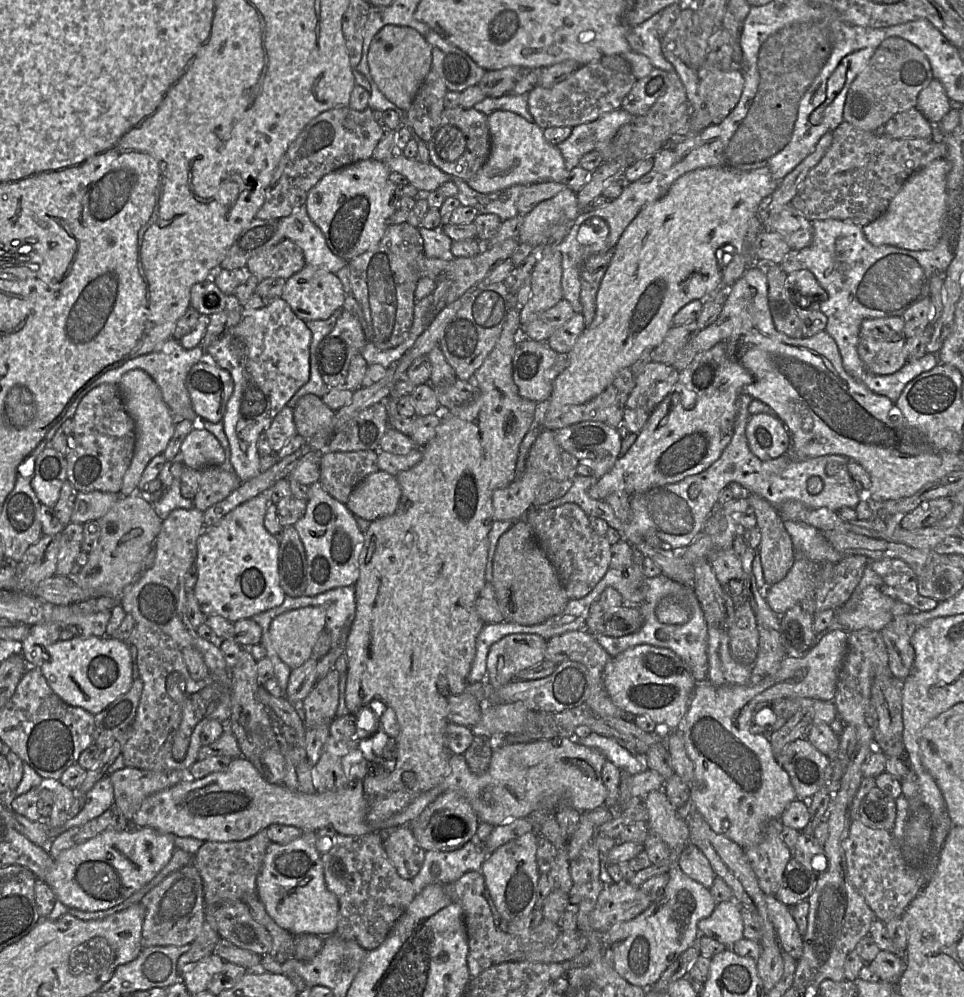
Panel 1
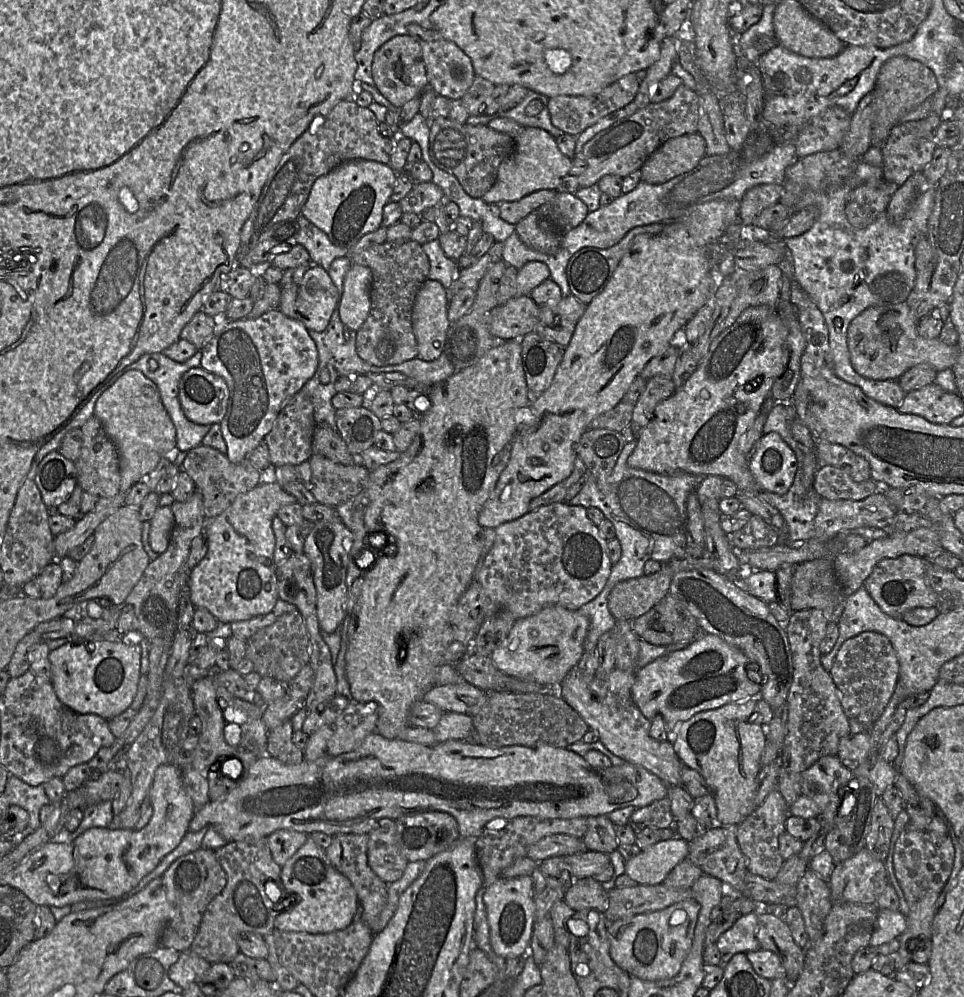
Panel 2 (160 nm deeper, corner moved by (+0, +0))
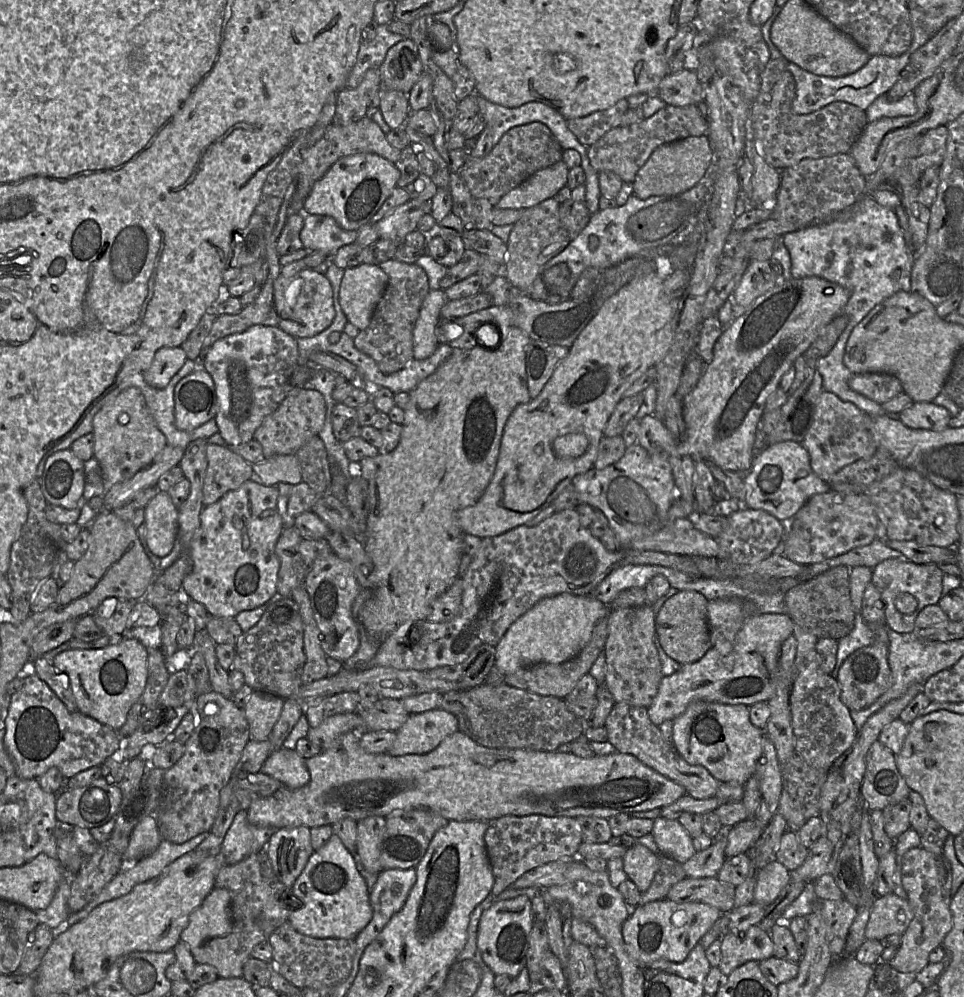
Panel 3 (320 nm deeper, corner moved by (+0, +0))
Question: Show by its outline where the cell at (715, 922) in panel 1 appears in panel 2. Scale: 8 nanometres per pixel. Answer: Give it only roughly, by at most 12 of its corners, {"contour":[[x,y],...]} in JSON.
{"contour":[[758,914],[739,918],[717,939],[721,966],[736,953],[762,949]]}

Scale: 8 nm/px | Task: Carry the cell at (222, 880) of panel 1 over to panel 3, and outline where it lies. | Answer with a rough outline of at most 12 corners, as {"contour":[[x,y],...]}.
{"contour":[[259,853],[224,864],[232,930],[192,949],[220,978],[242,978],[253,948],[300,903]]}

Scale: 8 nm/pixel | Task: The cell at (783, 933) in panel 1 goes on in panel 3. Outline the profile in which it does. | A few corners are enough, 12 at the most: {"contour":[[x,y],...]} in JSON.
{"contour":[[746,819],[729,829],[726,858],[747,853],[767,825]]}

